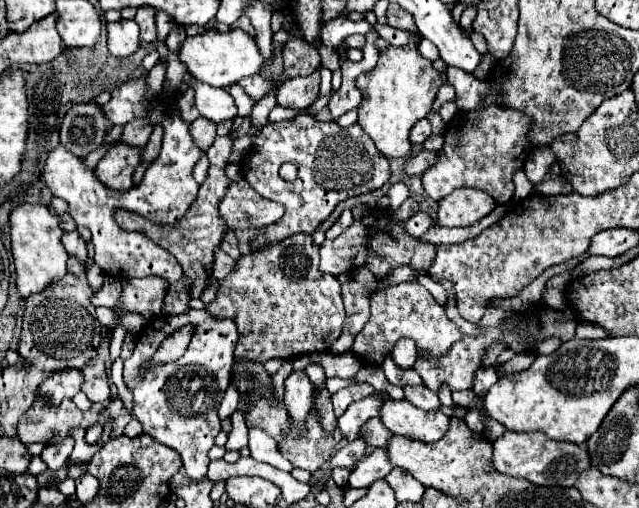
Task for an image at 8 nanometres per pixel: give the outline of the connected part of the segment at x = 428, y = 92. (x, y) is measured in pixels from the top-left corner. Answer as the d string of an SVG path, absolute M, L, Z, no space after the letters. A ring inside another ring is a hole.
M407 44L407 46L389 46L385 52L379 54L379 62L371 72L359 74L357 78L357 88L363 92L363 102L359 106L359 126L373 138L375 146L379 148L379 152L387 158L411 158L411 140L409 140L409 132L411 128L427 116L427 112L431 110L439 88L443 86L441 82L441 74L431 66L431 60L423 58L417 52L417 44Z

